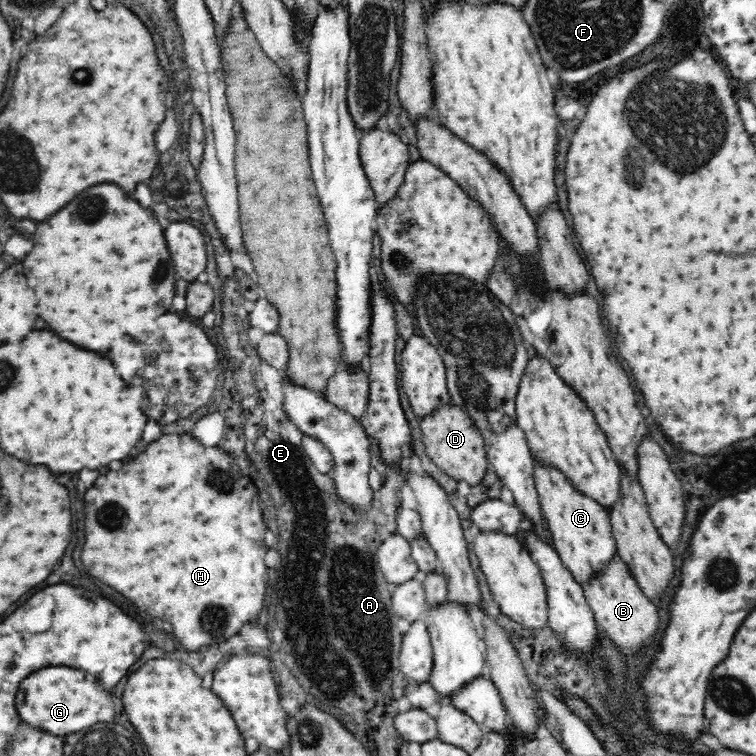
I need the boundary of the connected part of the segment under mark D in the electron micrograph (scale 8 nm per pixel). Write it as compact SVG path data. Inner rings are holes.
M450 403L450 405L439 407L419 424L422 437L424 437L426 455L434 461L438 469L456 482L463 480L470 487L480 485L490 464L486 455L484 439L472 419L458 406Z

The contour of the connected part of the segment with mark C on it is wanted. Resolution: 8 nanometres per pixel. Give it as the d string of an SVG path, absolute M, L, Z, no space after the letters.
M534 460L534 481L539 503L547 528L552 534L552 544L562 564L571 571L576 582L588 582L594 574L602 572L617 554L609 511L593 498L574 489L568 477L553 466L543 466Z

